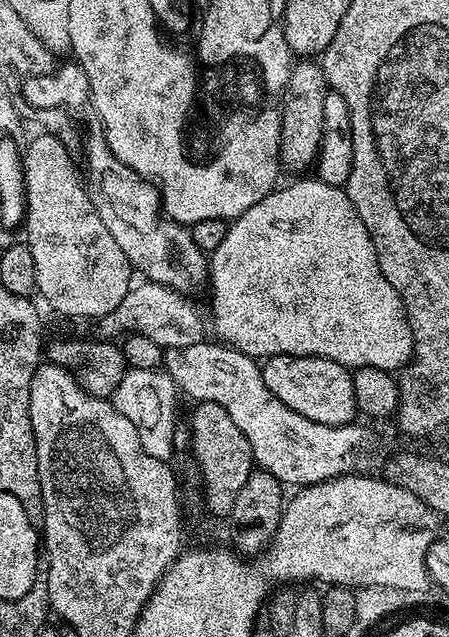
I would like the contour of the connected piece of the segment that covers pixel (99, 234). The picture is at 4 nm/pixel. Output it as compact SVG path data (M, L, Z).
M39 135L22 148L26 201L26 215L23 219L25 218L24 228L28 231L26 243L34 254L36 292L44 295L45 302L64 316L105 316L110 314L110 310L114 310L114 306L118 306L118 302L122 302L122 298L126 298L128 289L133 287L134 269L128 262L128 256L122 254L122 246L114 242L114 234L106 230L106 222L98 218L88 197L81 169L77 161L76 164L72 161L73 153L57 136Z

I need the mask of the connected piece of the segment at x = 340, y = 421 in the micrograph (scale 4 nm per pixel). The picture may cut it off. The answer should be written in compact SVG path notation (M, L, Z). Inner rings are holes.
M270 356L263 361L262 378L270 393L312 423L342 427L357 419L352 372L321 356Z

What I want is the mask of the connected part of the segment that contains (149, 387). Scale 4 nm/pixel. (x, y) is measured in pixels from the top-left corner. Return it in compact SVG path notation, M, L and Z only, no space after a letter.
M129 367L122 382L118 382L118 390L114 390L110 397L112 405L126 414L130 422L134 422L134 430L138 430L138 438L142 442L142 450L146 450L150 458L171 461L172 455L177 451L174 446L174 430L178 423L176 396L178 397L177 386L166 371Z

